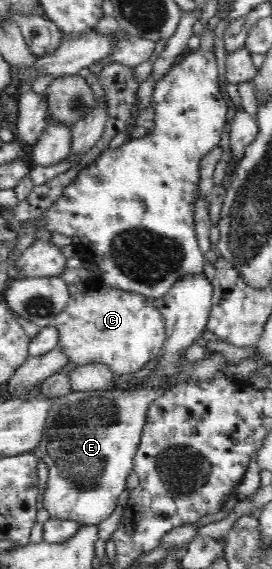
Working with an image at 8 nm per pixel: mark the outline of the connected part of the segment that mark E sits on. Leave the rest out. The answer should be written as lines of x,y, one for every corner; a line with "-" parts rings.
200,272
199,274
194,274
187,277
181,277
178,281
174,282
174,285
169,289
169,292
165,294
165,296
161,296
161,298
153,299
153,303
161,315
163,315
163,322
165,323
165,342
163,342
163,346
161,346
160,360
157,362
157,366
155,368
155,372
146,376
142,383
135,388
135,390
120,390
119,387
113,387
113,390
91,390
86,392
71,392
70,394
64,395
63,397
59,397
54,400
51,406
49,406
49,410
47,410
47,420
44,423
43,434
40,438
39,446
35,449
35,454
42,459
42,462
46,464
48,467
48,481
46,482
47,486
44,490
44,508
48,511
50,518
64,518
71,519
75,522
82,523
83,525
99,525
105,518
109,518
111,516
111,512
117,508
117,500
119,500
119,496
123,494
123,490
125,490
125,480
127,480
127,476
131,470
134,470
134,456
138,451
141,437
143,434
144,426
146,425
146,412
149,410
150,405
153,402
157,401
161,396
164,396
169,392
170,388
175,386
176,378
182,373
183,365
187,364
187,360
183,359
183,352
189,348
192,344
195,344
195,340
201,337
210,337
208,334
208,318
212,309
212,292
213,285
211,281
207,279
205,273

